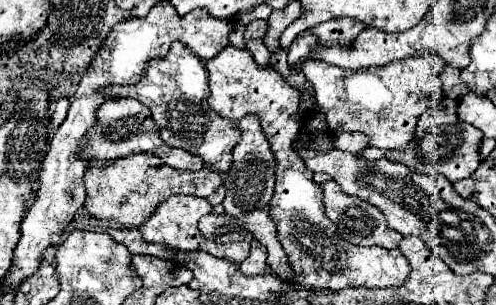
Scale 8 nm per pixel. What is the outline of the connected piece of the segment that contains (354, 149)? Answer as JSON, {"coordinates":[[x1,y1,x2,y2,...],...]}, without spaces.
{"coordinates":[[361,132,337,133,333,136,334,145,337,149,358,154,365,147,368,147,369,138]]}

